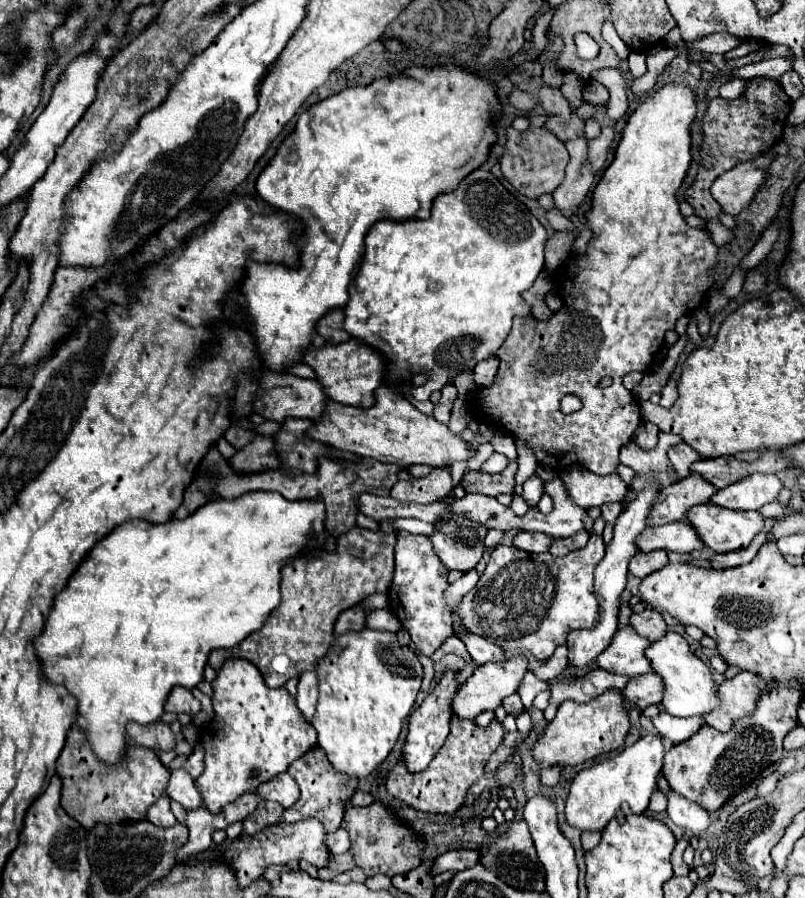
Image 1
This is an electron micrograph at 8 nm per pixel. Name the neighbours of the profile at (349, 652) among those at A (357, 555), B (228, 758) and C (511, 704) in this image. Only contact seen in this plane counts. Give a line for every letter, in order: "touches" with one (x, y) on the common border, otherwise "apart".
A: touches (327, 651)
B: touches (316, 732)
C: apart

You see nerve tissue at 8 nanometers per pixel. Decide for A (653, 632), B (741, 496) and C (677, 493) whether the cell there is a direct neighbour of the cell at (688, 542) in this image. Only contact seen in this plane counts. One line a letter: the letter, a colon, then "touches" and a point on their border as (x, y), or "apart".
A: apart
B: apart
C: touches (666, 523)

